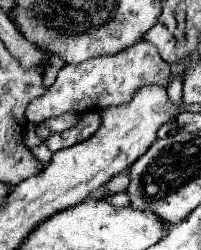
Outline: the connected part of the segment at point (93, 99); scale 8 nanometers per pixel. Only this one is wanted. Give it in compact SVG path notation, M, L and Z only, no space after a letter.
M139 40L137 44L109 56L89 58L81 64L65 64L55 84L33 104L27 108L27 120L39 124L41 120L61 116L65 112L87 112L87 110L103 110L107 106L129 102L133 92L147 84L161 84L167 86L169 80L169 64L161 60L157 48L147 40Z

